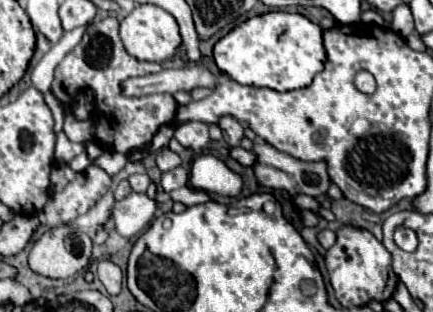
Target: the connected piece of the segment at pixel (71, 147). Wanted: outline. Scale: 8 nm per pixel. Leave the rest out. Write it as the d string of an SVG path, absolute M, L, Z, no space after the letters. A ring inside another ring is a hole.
M58 134L58 140L56 140L56 158L62 158L64 162L70 162L74 156L78 156L80 152L85 151L86 144L78 144L70 142L64 134Z

